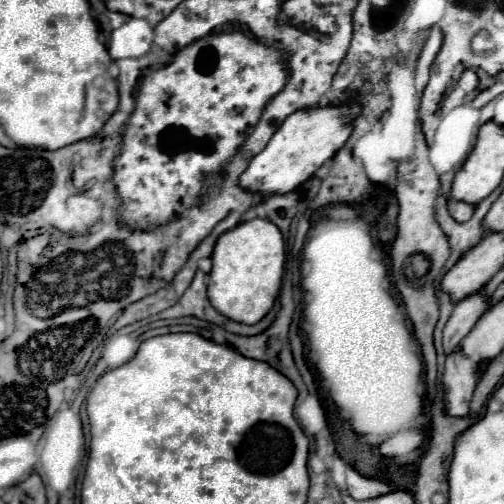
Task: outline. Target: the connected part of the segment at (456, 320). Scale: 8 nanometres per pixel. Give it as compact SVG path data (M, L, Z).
M481 292L455 304L453 316L449 318L449 322L443 328L443 350L445 350L445 354L459 352L461 340L469 334L469 330L485 314L487 304L489 302L485 300L485 296Z

